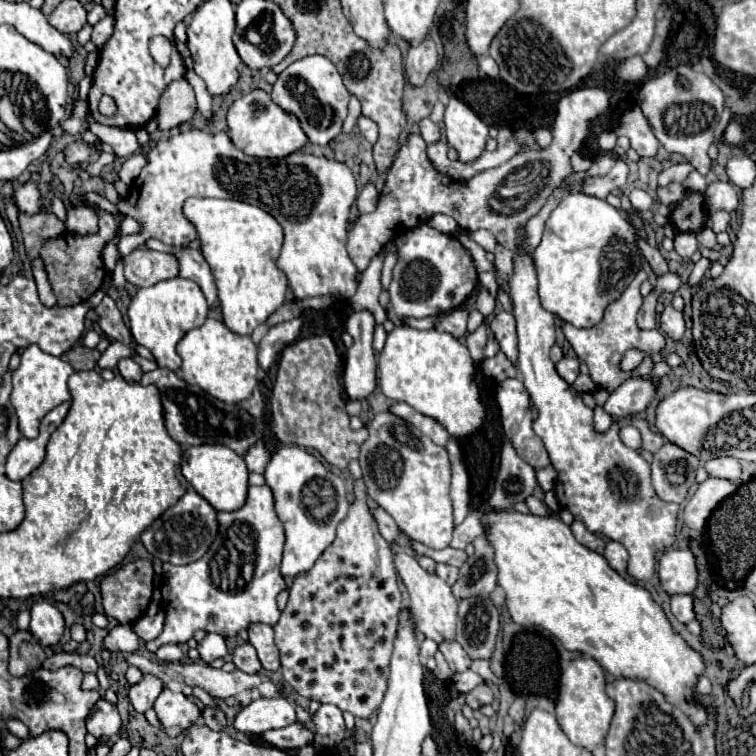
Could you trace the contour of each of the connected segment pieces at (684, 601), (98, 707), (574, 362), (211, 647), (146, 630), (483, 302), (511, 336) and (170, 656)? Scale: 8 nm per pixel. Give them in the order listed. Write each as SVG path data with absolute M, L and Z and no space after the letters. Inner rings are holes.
M676 594L676 596L672 596L670 608L672 608L672 614L674 614L680 622L684 622L684 624L688 624L688 622L694 618L692 596L688 596L688 594Z
M100 698L94 704L92 714L86 720L86 728L96 738L102 738L102 736L110 738L110 736L114 736L120 730L120 714L118 714L116 706L110 704L108 700Z
M562 358L562 360L556 364L556 370L558 370L558 374L560 374L568 384L572 384L572 382L576 380L576 376L578 376L578 366L580 366L578 358Z
M206 634L206 638L202 642L198 642L198 652L204 662L224 658L226 656L226 642L220 634Z
M158 612L156 616L142 616L138 622L136 622L136 634L144 640L144 642L150 642L154 640L162 630L164 630L164 612Z
M480 288L480 292L476 294L476 308L478 308L484 316L488 316L488 314L494 312L494 308L496 308L496 298L488 292L488 288Z
M498 312L490 324L494 338L500 344L500 350L512 360L516 362L518 350L516 350L516 328L514 328L514 316L510 312Z
M160 646L158 650L156 650L156 656L160 658L160 660L164 660L164 662L176 662L176 660L180 660L182 658L182 650L178 648L178 646Z

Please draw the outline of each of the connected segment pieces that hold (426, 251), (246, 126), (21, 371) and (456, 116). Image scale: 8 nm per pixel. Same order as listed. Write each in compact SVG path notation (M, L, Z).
M418 224L406 232L406 242L398 248L398 262L394 266L392 284L388 288L392 312L388 318L400 324L402 318L440 316L464 304L478 284L478 272L470 252L454 236L446 236L430 224Z
M256 88L248 94L242 94L226 114L228 124L228 136L236 148L240 148L248 156L256 158L284 158L296 150L300 150L308 138L302 132L298 118L284 112L280 106L276 106L268 92Z
M36 344L28 346L22 352L22 362L18 370L12 372L12 404L16 408L16 416L20 422L20 432L26 438L36 438L38 436L38 426L42 418L60 406L62 402L70 400L70 390L68 390L68 378L74 372L74 368L62 360L60 356L52 356L48 352L42 352Z
M448 102L444 112L444 132L448 146L458 152L460 162L470 164L484 152L488 126L464 102Z

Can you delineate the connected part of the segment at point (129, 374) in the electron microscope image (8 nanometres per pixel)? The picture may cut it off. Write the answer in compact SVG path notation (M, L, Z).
M132 358L120 360L118 362L118 370L120 370L122 378L128 380L128 382L138 382L142 378L142 370L140 370L140 366Z

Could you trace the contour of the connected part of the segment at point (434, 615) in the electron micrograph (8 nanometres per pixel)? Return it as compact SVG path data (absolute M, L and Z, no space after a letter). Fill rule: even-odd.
M402 552L394 554L394 566L396 566L396 572L402 578L406 590L410 594L410 612L412 612L412 618L414 618L416 628L426 638L432 638L434 642L452 640L454 638L454 630L456 630L456 620L458 620L458 616L456 616L458 602L454 600L450 586L444 580L440 580L436 574L426 572L416 562L416 558L412 558L408 554L402 554Z

